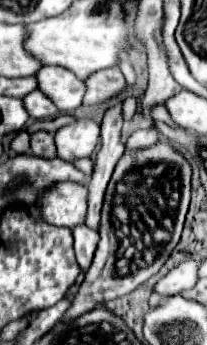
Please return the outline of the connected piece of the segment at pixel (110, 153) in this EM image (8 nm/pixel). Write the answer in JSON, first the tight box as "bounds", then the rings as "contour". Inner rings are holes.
{"bounds":[87,104,125,230],"contour":[[[121,104],[111,106],[101,122],[101,150],[95,158],[95,170],[89,182],[89,212],[87,222],[89,228],[99,230],[99,214],[103,206],[103,194],[109,184],[109,178],[113,174],[115,164],[125,152],[125,146],[121,142],[121,124],[123,124],[123,110]]]}

